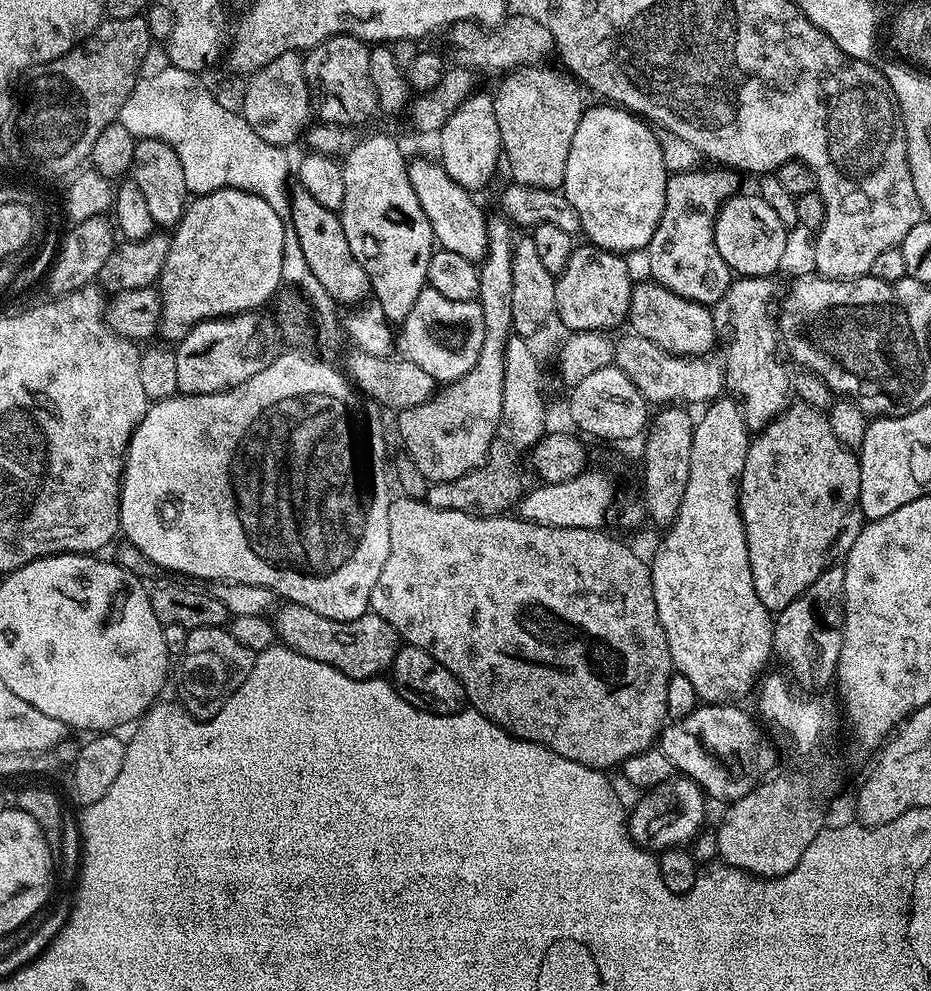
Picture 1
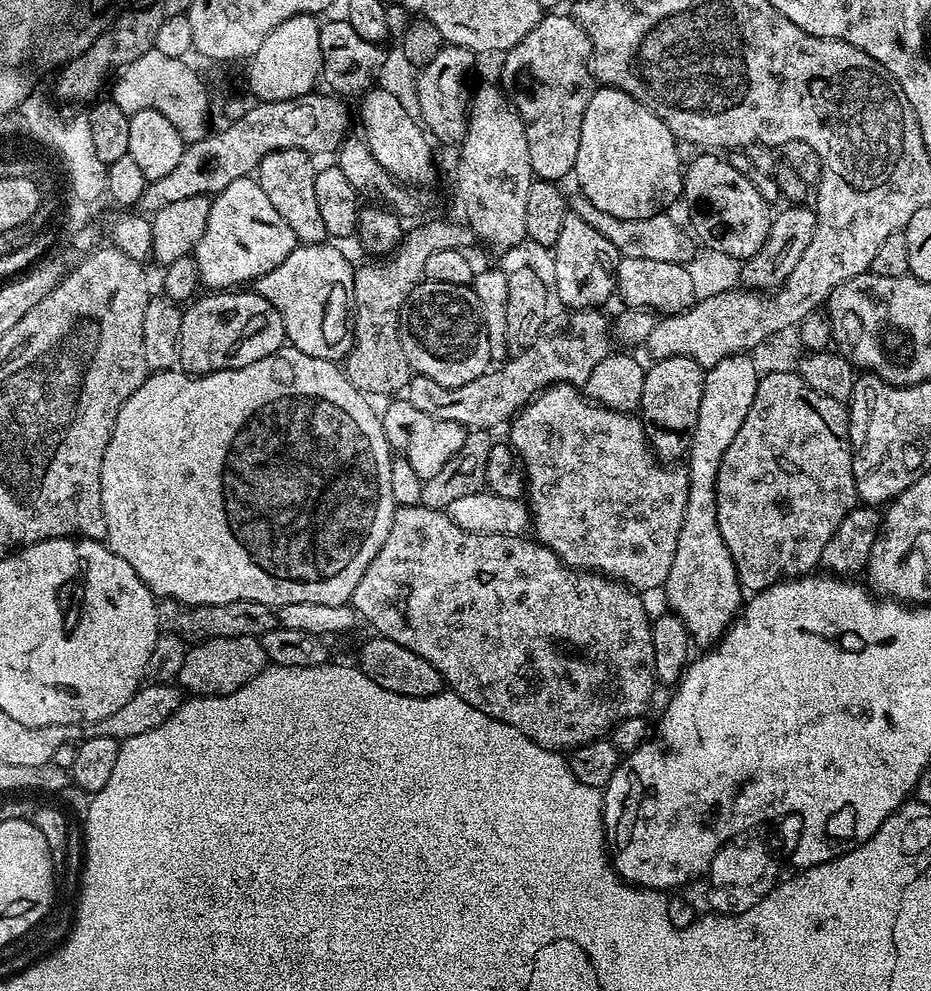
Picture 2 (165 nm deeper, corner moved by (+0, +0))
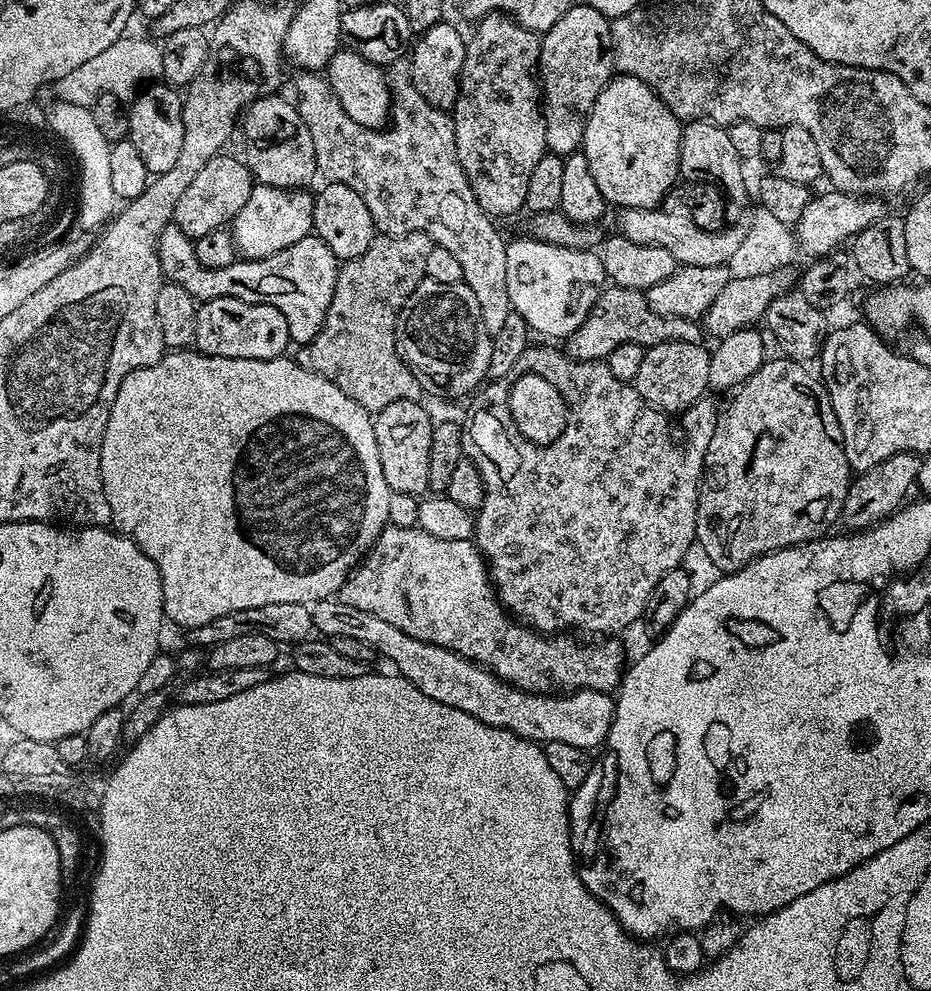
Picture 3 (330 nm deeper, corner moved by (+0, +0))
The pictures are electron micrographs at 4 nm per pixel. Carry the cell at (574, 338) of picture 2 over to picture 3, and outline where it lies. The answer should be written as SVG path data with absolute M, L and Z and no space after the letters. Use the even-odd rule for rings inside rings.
M608 286L601 291L596 305L592 308L592 313L574 330L574 334L567 337L566 351L568 355L573 356L575 360L602 360L607 361L610 350L618 350L618 346L623 344L637 344L646 350L658 346L662 342L694 342L695 344L704 344L706 333L700 320L691 320L690 318L670 318L654 314L646 302L643 291L639 288L618 288Z

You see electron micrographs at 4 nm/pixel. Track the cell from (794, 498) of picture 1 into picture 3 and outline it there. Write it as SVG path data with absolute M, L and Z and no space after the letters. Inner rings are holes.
M787 358L780 360L765 359L763 366L746 381L735 389L732 401L723 405L722 411L716 417L714 426L714 438L710 438L710 446L706 446L706 458L704 459L704 475L700 481L700 493L698 494L698 510L696 511L696 544L698 548L708 555L708 560L716 568L721 568L721 573L736 572L739 568L745 568L751 560L757 560L759 556L765 556L771 552L777 552L790 546L805 544L811 540L818 540L822 536L829 535L832 528L838 524L842 514L842 506L846 502L848 486L854 479L852 468L848 465L844 439L842 438L842 426L838 426L838 414L834 414L834 406L828 397L828 390L815 375L807 372L803 363Z

